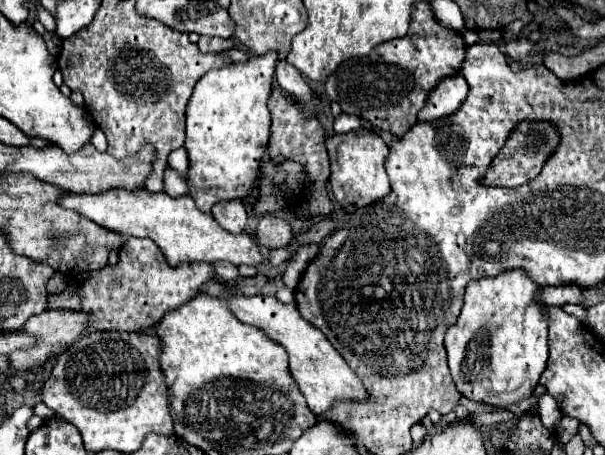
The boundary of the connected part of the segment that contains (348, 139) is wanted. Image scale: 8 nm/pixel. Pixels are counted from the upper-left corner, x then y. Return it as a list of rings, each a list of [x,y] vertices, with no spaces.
[[[366,127],[344,135],[332,133],[326,137],[326,149],[332,165],[332,175],[330,175],[332,193],[344,211],[354,213],[356,209],[372,205],[390,193],[390,181],[384,171],[384,161],[390,153],[390,147],[382,141],[380,135],[376,135]]]

